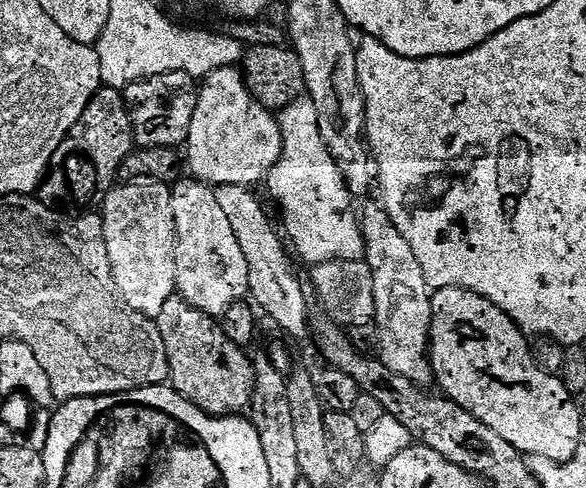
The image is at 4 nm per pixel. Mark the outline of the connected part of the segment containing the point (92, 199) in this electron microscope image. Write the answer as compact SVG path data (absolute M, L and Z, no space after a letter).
M100 88L85 112L81 112L81 120L69 128L65 140L53 152L51 164L39 183L38 199L46 208L67 216L84 215L102 207L108 192L116 185L125 156L131 154L134 146L126 97L120 91Z

